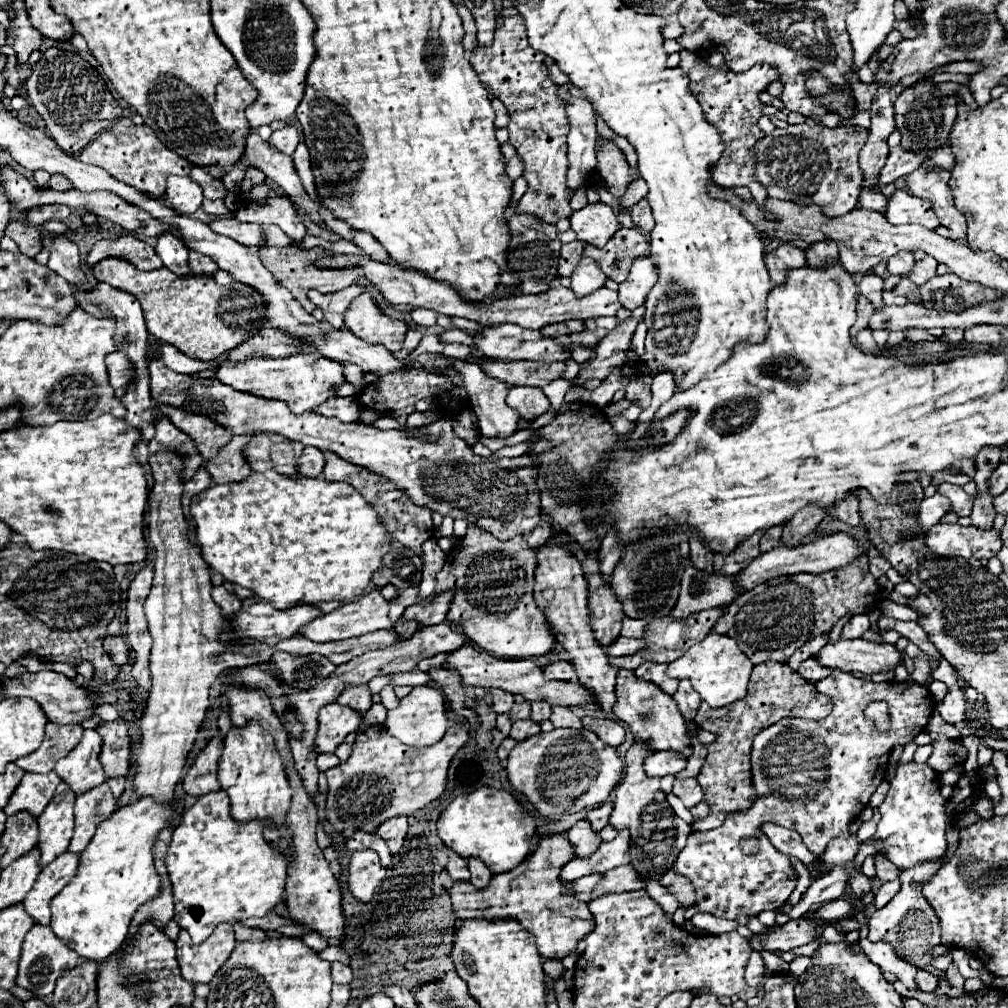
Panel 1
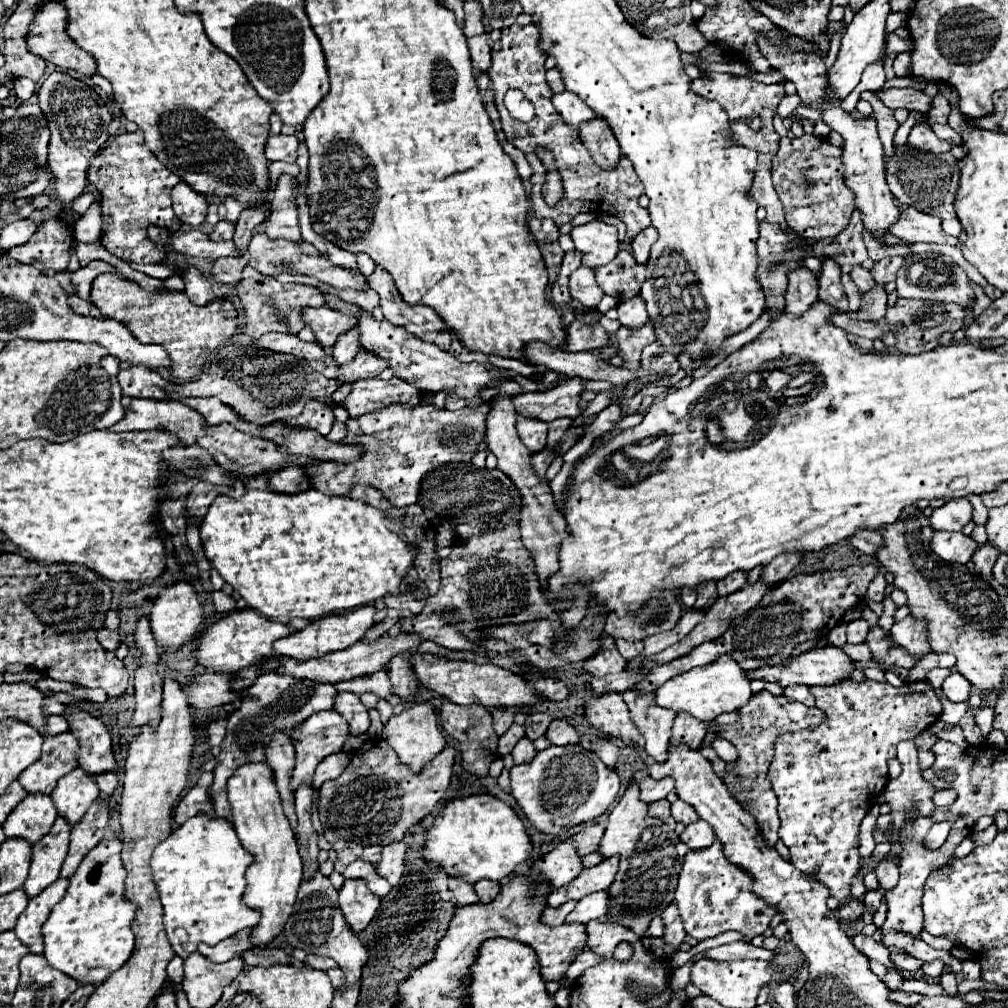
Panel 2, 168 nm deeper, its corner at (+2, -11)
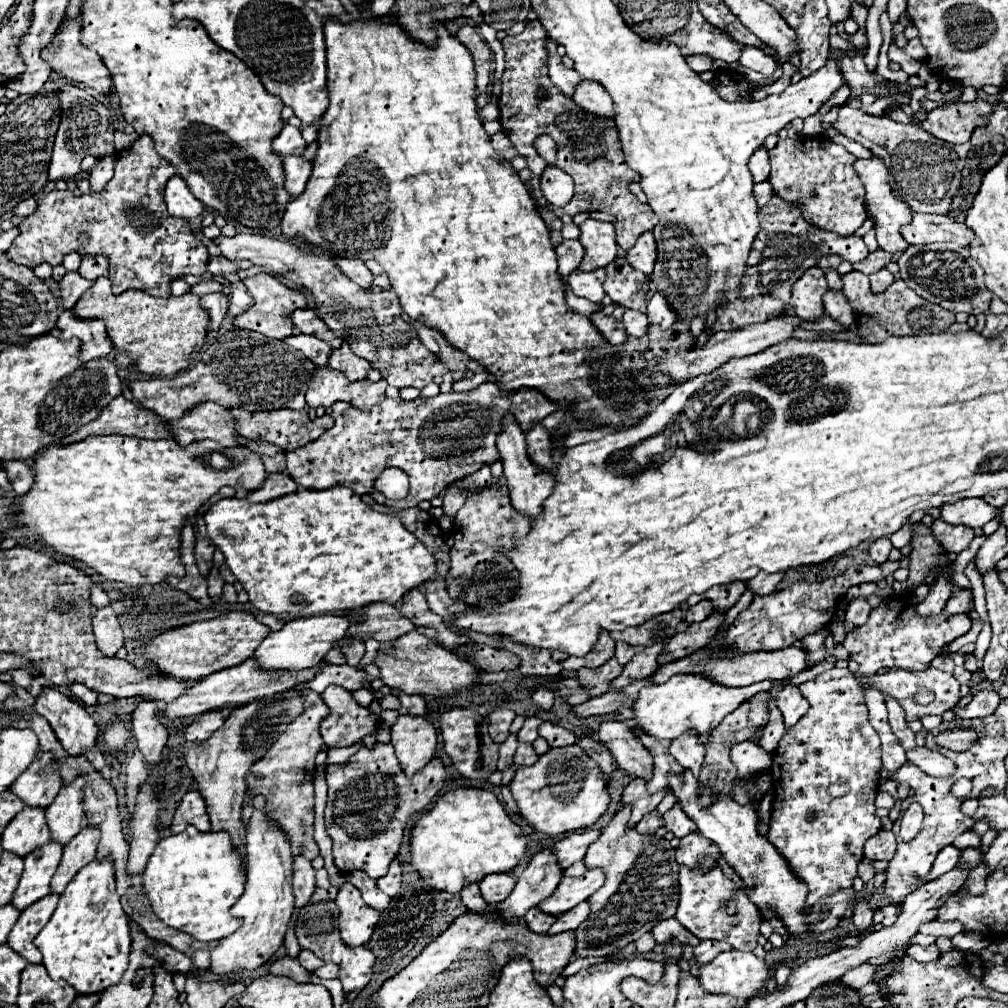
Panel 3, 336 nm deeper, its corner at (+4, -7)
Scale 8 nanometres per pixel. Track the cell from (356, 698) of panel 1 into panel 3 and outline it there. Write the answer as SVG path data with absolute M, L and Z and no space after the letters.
M328 686L320 696L330 708L330 716L320 726L326 746L350 746L376 730L368 708L360 706L352 692L340 686Z

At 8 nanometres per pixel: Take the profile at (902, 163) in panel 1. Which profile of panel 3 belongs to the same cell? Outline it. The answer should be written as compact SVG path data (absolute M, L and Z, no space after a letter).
M980 98L968 104L950 102L942 108L932 110L922 122L922 128L926 128L926 132L936 136L938 140L944 140L950 144L964 144L970 140L978 124L986 124L984 116L988 112L992 112L992 106L988 106Z

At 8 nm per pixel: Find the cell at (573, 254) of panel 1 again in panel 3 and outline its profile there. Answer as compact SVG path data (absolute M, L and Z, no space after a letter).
M562 240L562 244L556 248L558 254L558 274L562 278L568 278L572 270L576 270L584 258L584 248L578 240Z

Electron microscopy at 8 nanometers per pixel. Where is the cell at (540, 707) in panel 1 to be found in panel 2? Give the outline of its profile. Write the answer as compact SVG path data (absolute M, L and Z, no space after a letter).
M528 714L528 716L526 716L526 724L524 724L524 728L526 728L526 738L536 740L536 738L544 736L550 722L552 722L552 718L550 718L548 714Z

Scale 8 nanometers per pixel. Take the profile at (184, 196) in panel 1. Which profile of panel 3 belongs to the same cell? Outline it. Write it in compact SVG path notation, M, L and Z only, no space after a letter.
M172 176L166 184L166 206L168 206L168 212L170 216L176 216L176 218L196 218L200 216L206 206L194 198L194 194L190 192L188 184L182 180L182 176Z

